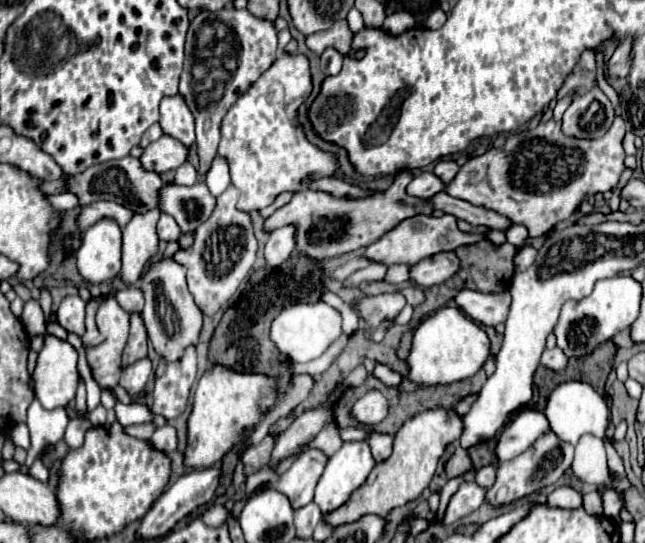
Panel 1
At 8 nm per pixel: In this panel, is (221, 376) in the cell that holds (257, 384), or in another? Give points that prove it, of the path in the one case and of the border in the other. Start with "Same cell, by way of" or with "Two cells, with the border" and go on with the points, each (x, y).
Same cell, by way of (234, 389)

